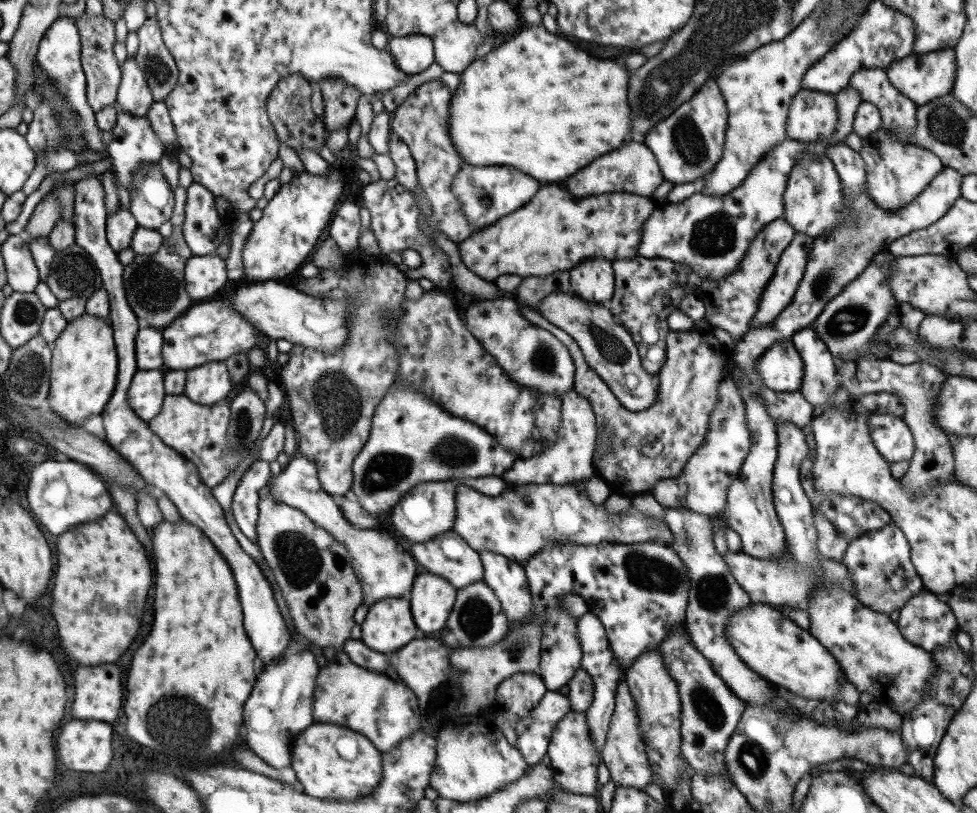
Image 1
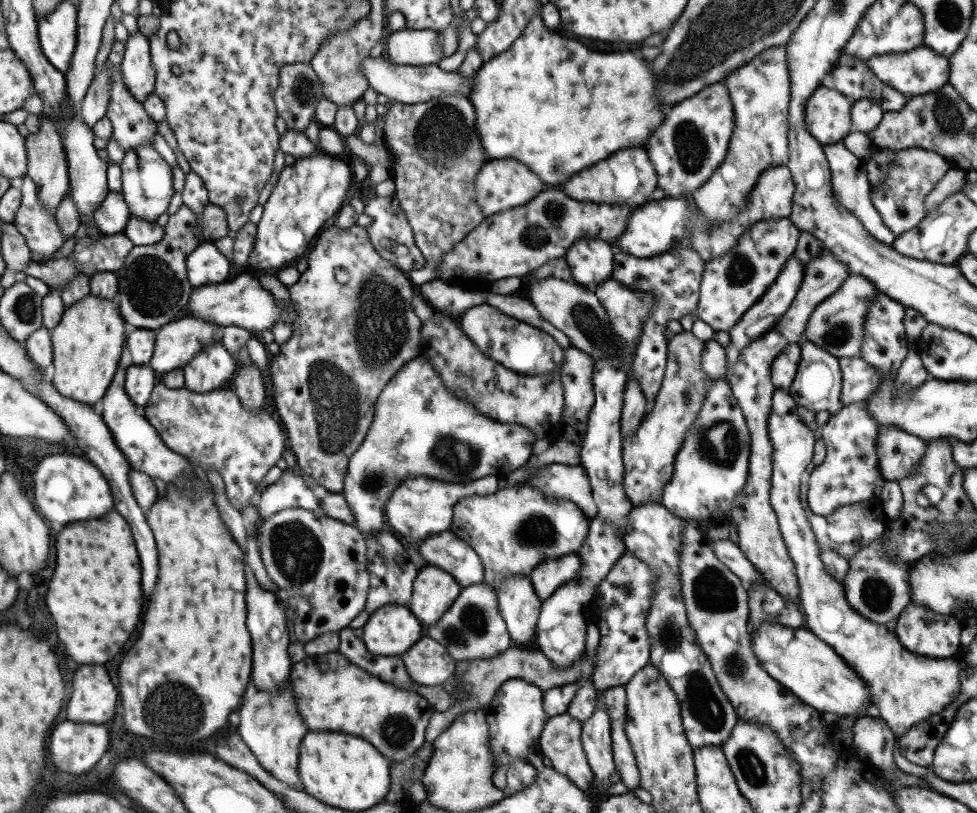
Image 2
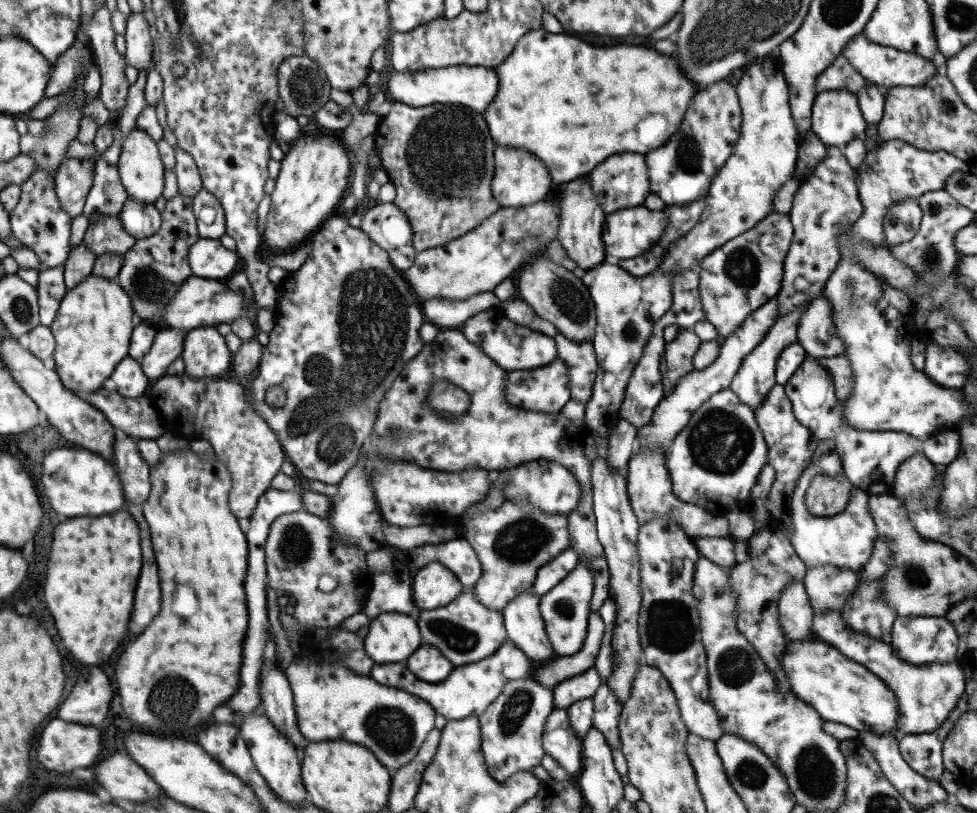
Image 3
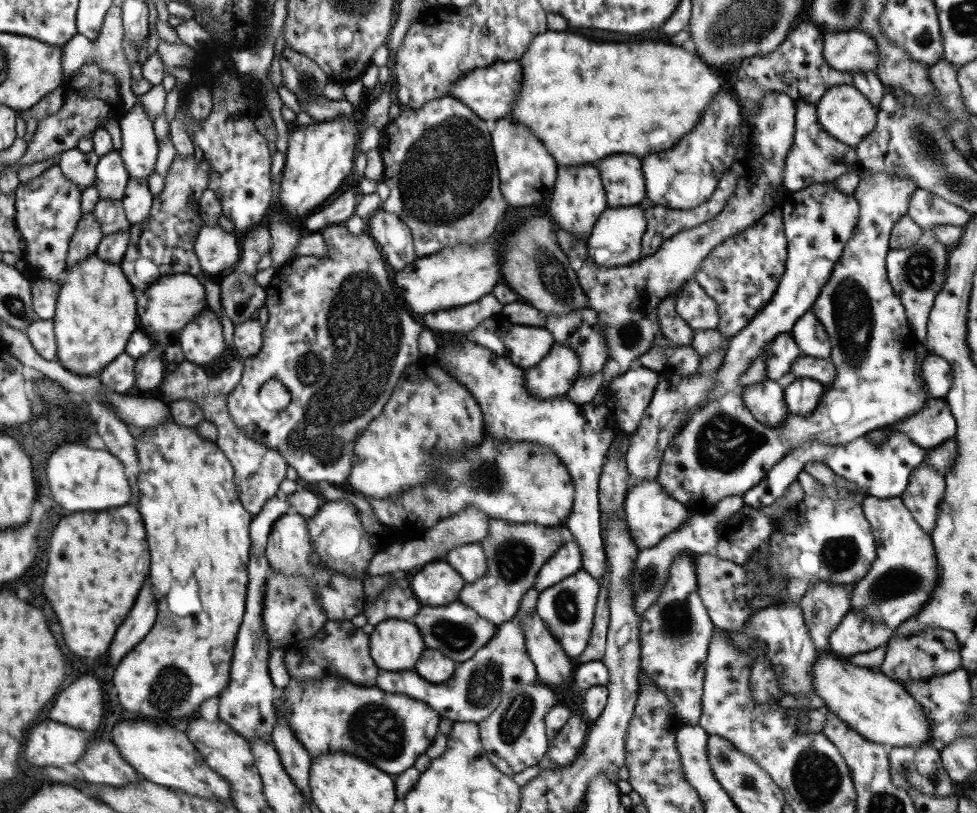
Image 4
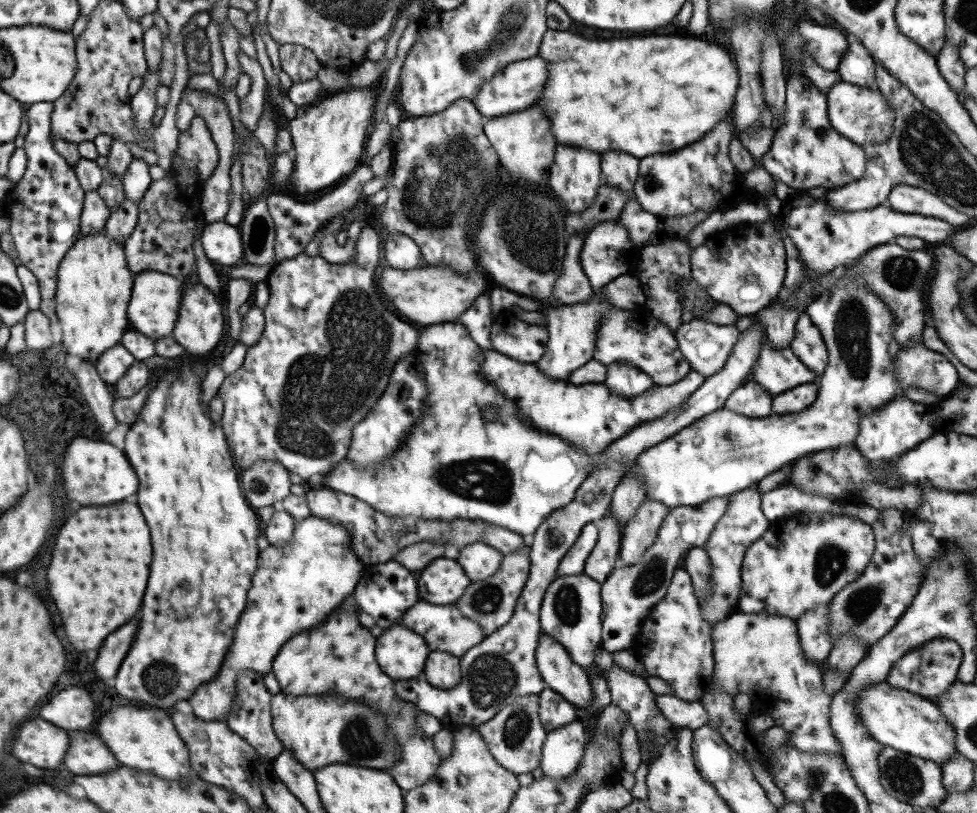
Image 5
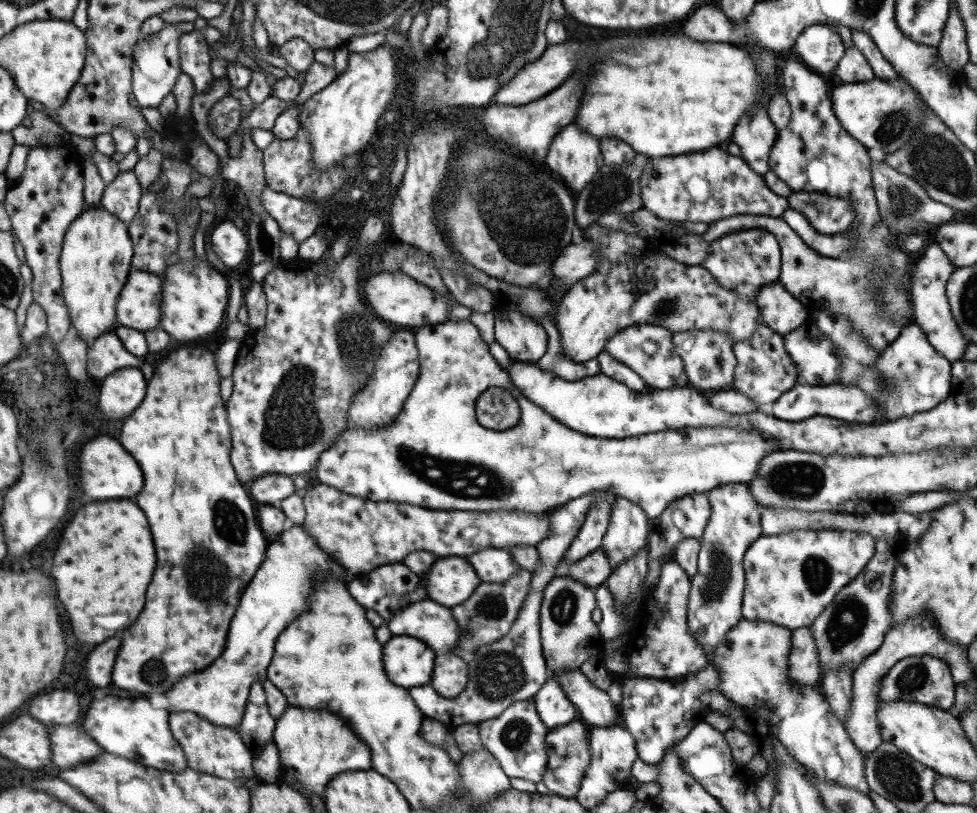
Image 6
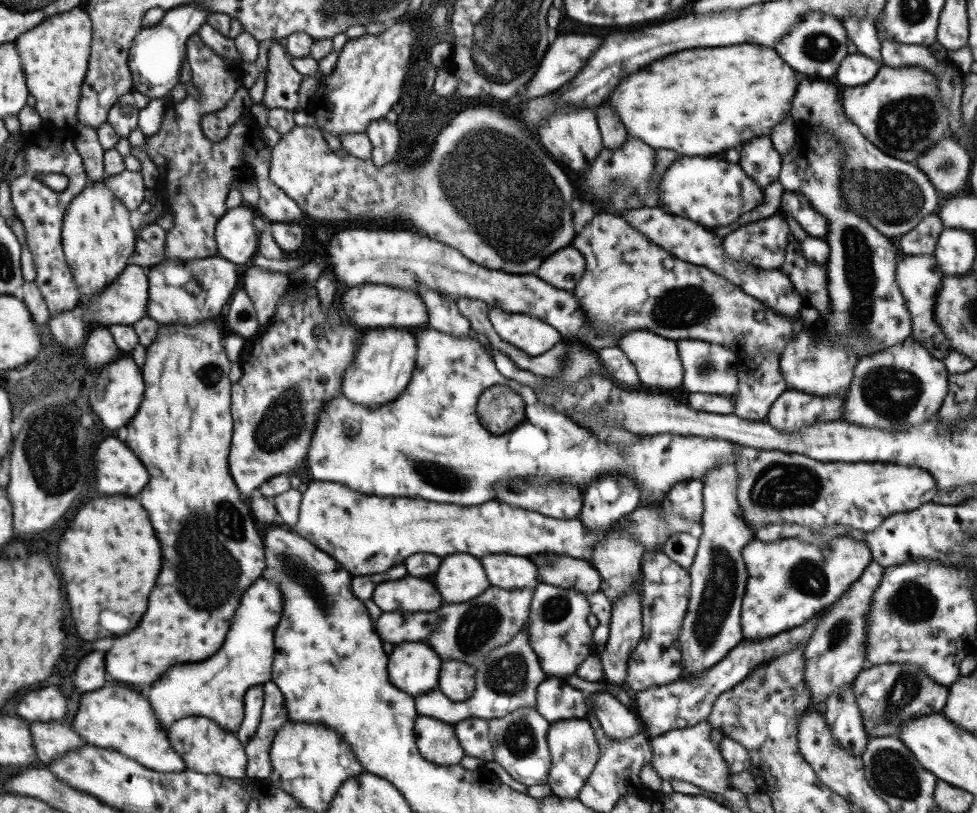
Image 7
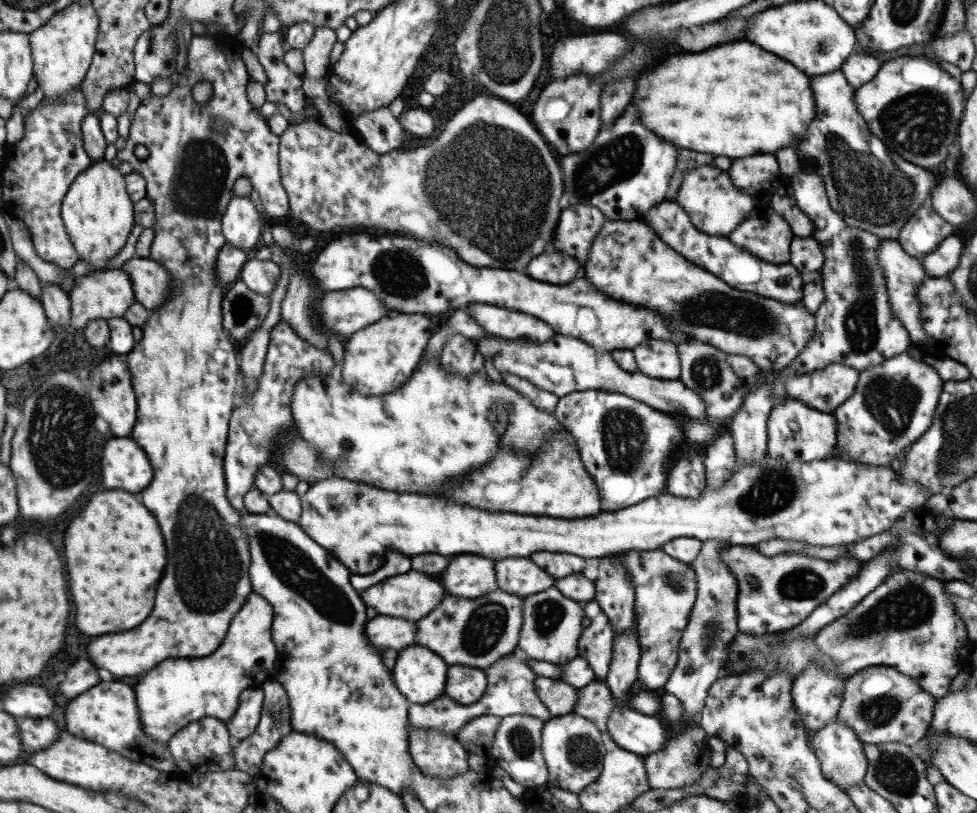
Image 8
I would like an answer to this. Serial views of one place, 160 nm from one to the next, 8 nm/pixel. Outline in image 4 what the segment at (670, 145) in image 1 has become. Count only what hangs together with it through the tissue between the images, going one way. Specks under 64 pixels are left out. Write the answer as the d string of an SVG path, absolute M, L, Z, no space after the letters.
M731 87L723 88L703 112L697 126L683 136L671 150L649 153L640 158L645 185L645 198L652 206L689 210L705 202L715 190L720 176L732 162L735 148L740 144L741 108Z

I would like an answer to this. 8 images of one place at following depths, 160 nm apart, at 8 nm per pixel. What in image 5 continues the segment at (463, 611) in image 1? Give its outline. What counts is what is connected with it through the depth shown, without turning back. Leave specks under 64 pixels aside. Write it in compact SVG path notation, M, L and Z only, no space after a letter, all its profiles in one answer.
M417 602L409 610L405 610L401 624L405 624L409 630L417 632L429 650L439 650L439 652L449 652L453 656L463 656L471 646L475 646L483 640L484 634L481 627L476 622L465 620L457 608L453 606L435 606L427 602Z

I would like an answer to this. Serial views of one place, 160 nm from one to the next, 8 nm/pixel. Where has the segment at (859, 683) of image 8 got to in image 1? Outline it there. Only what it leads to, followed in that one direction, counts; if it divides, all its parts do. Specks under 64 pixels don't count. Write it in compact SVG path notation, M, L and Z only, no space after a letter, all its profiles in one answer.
M919 592L906 600L898 610L896 627L903 639L909 641L913 646L931 653L941 650L948 644L949 639L954 636L958 624L947 603L941 601L937 595L931 592Z

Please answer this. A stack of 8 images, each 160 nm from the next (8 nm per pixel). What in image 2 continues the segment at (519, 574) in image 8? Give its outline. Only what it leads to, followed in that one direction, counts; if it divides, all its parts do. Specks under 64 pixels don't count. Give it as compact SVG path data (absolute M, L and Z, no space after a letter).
M449 532L427 537L419 548L419 554L427 564L449 572L449 576L461 587L482 583L483 568L476 552Z

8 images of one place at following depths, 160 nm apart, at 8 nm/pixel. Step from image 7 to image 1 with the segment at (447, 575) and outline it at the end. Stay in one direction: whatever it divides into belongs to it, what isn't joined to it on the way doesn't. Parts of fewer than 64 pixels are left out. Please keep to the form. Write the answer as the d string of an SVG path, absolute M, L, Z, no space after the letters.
M425 572L413 579L412 586L409 604L415 626L421 632L441 630L453 606L456 588L444 578Z

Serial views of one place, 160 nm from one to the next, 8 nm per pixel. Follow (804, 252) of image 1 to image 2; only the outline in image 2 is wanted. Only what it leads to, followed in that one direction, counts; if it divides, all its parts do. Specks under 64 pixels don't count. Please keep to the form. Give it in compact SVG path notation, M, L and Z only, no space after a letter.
M790 256L785 261L783 268L779 271L777 278L775 278L769 285L769 288L763 293L763 296L760 296L760 299L752 307L749 307L741 315L741 318L727 331L727 334L729 334L729 344L724 348L727 368L735 364L735 361L738 359L738 354L742 348L745 348L746 344L765 334L781 318L781 315L784 314L792 303L803 273L804 269L801 268L799 261L794 256Z

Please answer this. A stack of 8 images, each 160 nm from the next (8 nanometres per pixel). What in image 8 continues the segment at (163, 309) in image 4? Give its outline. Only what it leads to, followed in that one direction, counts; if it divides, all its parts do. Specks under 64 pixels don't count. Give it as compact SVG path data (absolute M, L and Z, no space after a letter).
M120 268L90 271L85 276L73 281L68 292L70 302L70 325L80 331L85 324L95 319L122 317L134 300L132 282Z

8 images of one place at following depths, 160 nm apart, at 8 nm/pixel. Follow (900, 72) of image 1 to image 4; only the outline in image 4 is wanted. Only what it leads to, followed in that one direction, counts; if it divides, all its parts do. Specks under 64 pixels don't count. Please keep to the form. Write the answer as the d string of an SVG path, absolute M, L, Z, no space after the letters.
M859 30L822 34L822 55L834 71L871 71L876 74L876 44L869 35Z

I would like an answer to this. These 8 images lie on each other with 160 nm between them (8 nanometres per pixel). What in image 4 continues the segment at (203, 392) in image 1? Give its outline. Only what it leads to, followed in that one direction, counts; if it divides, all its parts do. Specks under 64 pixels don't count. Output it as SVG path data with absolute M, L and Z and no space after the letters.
M206 305L180 330L178 345L185 361L204 367L211 364L226 347L221 337L221 323Z

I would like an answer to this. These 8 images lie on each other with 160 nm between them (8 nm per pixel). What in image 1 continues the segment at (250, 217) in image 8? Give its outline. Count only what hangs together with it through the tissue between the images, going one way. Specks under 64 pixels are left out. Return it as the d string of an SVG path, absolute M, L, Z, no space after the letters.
M215 252L205 256L191 255L184 264L184 285L191 300L212 300L217 297L226 277L226 264Z

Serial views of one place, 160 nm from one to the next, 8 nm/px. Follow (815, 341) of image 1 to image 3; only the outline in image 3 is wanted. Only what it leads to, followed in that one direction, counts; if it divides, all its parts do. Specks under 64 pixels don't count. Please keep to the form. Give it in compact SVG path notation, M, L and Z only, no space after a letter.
M807 356L799 365L799 368L787 379L783 388L786 397L789 399L795 420L797 420L799 424L802 424L807 431L811 432L813 437L817 439L817 442L828 440L833 445L832 451L839 457L841 469L843 469L843 474L847 477L847 481L849 481L852 486L869 494L869 496L889 494L894 488L893 475L895 475L897 467L899 467L901 461L907 460L907 457L911 457L915 455L915 453L923 454L925 459L936 467L949 464L949 462L957 458L958 454L961 454L961 449L959 449L961 443L959 443L958 432L956 430L947 431L945 427L939 427L939 433L936 433L934 437L921 441L901 432L859 431L847 426L844 424L844 420L842 420L841 402L836 400L834 396L833 383L833 379L828 373L828 370L821 366L815 357Z

